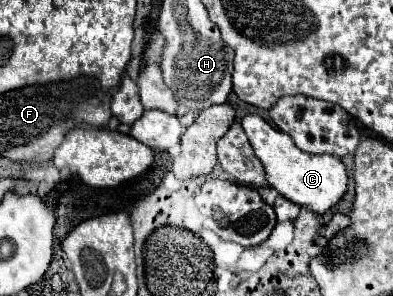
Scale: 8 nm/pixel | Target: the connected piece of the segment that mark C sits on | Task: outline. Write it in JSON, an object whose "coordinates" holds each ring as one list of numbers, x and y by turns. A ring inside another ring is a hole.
{"coordinates":[[246,114,242,118,242,128,256,152,256,156,262,160,268,184,278,190,284,198,292,200,294,204,300,206,312,206,312,212,324,214,342,200,342,196,348,190,348,172,346,166,340,158,332,154,308,154,302,152,294,140,274,126,270,126,264,118,258,114]]}

